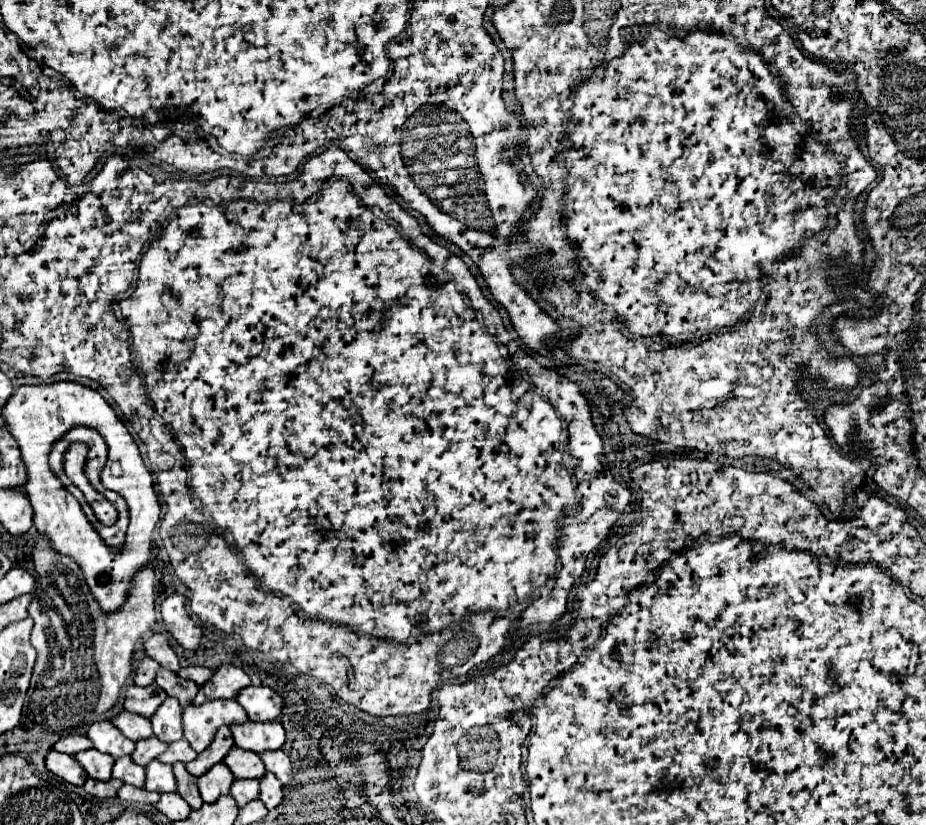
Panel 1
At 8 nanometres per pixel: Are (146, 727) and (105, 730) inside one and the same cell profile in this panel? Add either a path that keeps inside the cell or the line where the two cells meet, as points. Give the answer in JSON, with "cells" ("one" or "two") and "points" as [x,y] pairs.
{"cells":"two","points":[[111,720],[112,724],[126,738],[133,740],[135,743]]}

